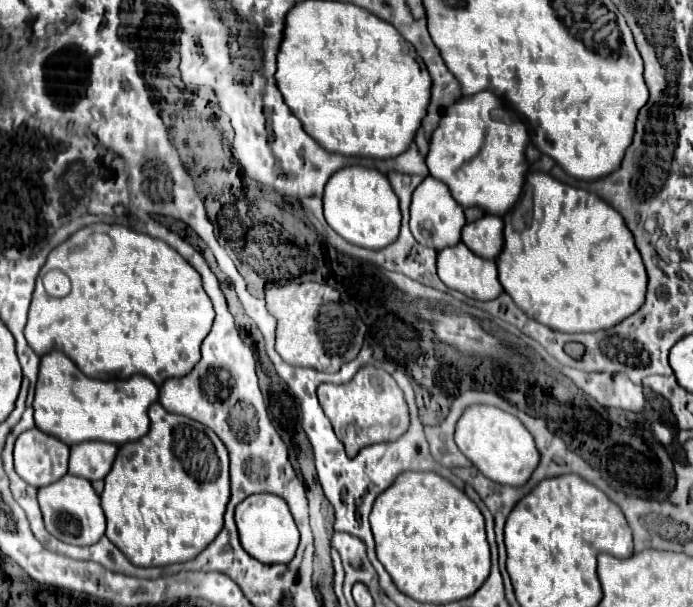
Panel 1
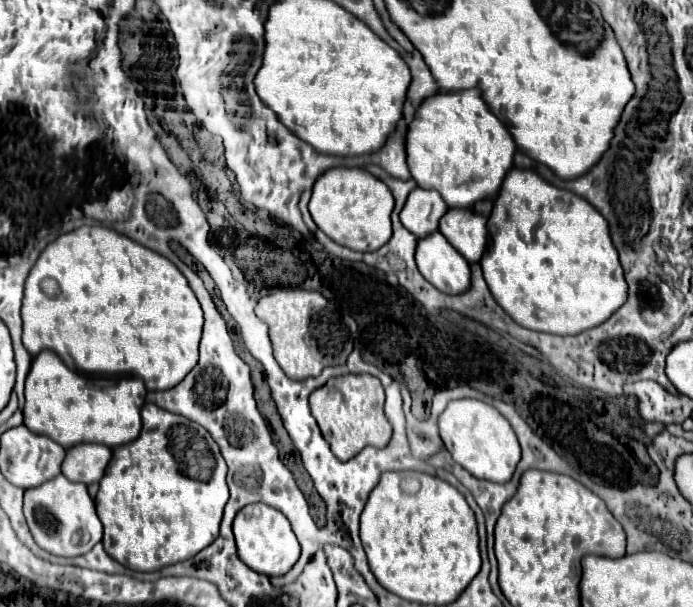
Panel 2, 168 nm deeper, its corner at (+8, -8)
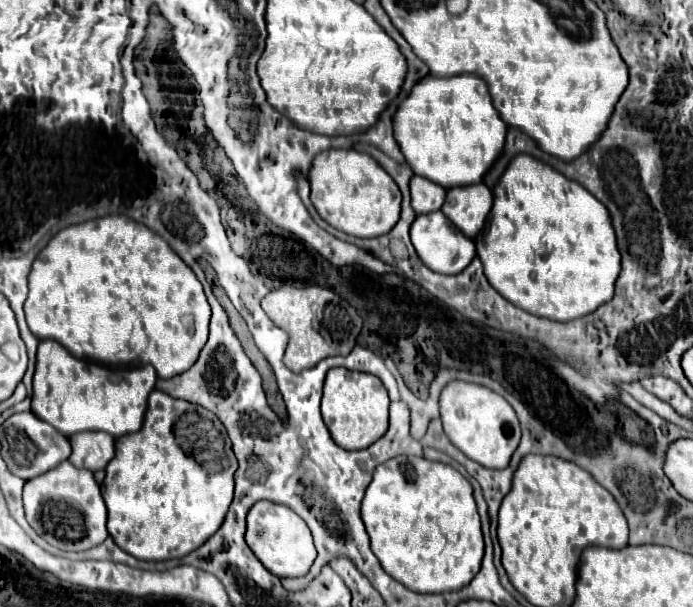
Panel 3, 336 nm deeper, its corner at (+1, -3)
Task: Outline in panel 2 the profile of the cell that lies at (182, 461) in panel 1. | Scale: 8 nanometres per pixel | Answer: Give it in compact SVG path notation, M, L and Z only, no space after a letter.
M156 404L142 406L142 432L136 440L112 448L114 456L108 464L96 496L96 510L104 524L104 550L108 556L138 572L154 572L164 566L184 562L210 546L218 536L224 504L228 502L226 464L208 430Z

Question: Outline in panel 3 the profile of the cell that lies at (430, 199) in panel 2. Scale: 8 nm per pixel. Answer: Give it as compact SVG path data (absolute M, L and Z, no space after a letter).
M415 175L411 179L411 207L417 215L439 211L445 201L445 193L447 191L441 185L435 185L433 181L427 181L425 177Z

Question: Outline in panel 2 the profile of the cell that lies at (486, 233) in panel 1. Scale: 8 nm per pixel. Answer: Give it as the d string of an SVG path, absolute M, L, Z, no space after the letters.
M448 208L444 218L440 218L440 232L470 264L480 262L488 242L484 216L470 208Z

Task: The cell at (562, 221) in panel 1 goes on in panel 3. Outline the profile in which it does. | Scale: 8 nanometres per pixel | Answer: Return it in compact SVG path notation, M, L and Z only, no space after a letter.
M517 155L499 185L485 231L477 237L477 255L489 283L519 309L551 321L573 321L609 303L615 295L615 281L621 271L621 253L607 207L579 183L565 179L549 165L531 155Z

